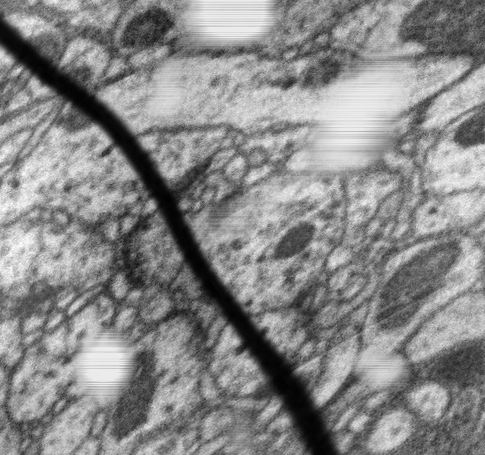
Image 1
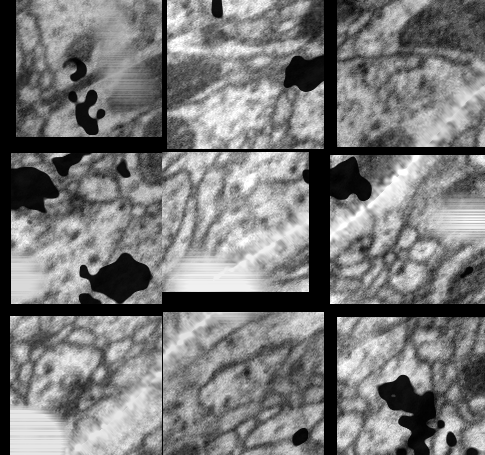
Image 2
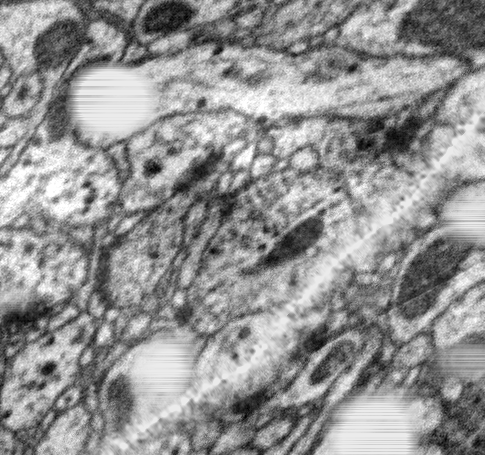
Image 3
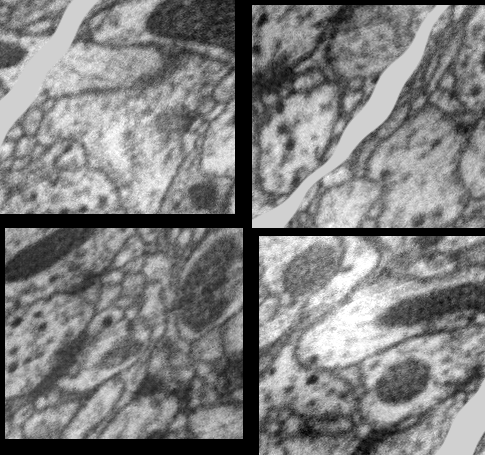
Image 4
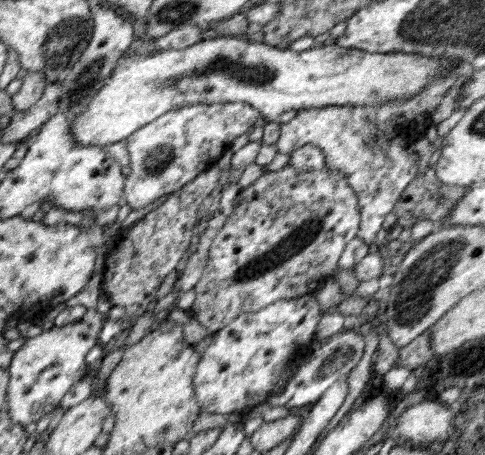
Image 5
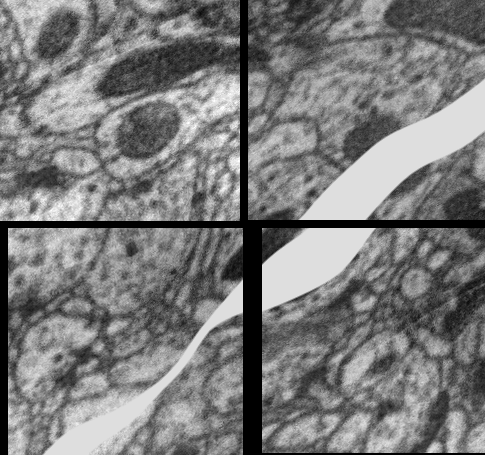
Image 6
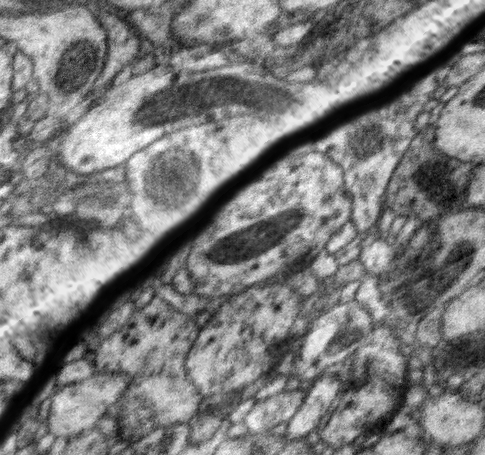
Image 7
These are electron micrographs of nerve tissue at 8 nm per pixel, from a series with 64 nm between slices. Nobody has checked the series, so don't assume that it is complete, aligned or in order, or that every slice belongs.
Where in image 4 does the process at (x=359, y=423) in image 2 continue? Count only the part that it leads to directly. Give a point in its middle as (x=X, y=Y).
(x=98, y=406)

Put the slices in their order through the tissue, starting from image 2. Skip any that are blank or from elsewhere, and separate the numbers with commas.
2, 6, 7, 4, 5, 3, 1

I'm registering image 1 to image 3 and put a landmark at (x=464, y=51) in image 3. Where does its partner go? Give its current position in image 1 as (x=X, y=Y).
(x=459, y=53)

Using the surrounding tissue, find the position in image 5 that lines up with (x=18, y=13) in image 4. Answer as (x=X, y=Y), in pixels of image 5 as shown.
(x=276, y=32)

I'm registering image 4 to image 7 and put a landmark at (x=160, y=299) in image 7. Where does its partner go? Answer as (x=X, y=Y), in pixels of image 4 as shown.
(x=435, y=109)

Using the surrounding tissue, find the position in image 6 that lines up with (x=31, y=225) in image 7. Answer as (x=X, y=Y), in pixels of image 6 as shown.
(x=6, y=182)

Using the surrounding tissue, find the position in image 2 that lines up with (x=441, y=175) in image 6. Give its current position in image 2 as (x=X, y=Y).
(x=432, y=162)

